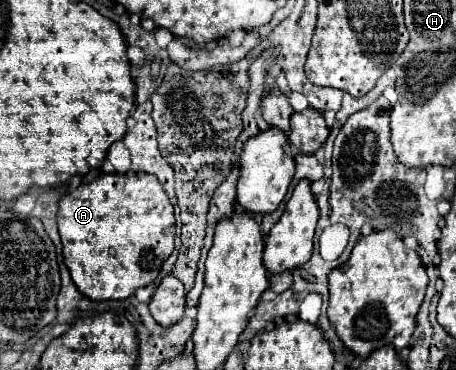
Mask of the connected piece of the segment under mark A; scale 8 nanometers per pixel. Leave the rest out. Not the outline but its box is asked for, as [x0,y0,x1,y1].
[58,173,174,301]

